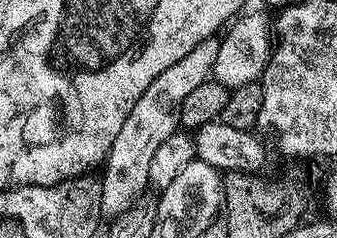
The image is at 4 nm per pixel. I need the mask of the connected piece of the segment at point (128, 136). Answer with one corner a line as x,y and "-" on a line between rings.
211,38
200,42
194,50
184,54
180,62
168,66
168,70
155,76
152,86
148,86
142,97
132,106
132,110
120,126
120,132
116,134
116,142
109,144
104,156
106,173
103,174
102,180
100,179
103,217
113,218
121,212
126,212
134,207
135,200
143,195
150,184
152,157
170,136
179,131
178,112
182,109
184,98
188,98
188,94
192,94
196,86
211,79
217,49
217,39

